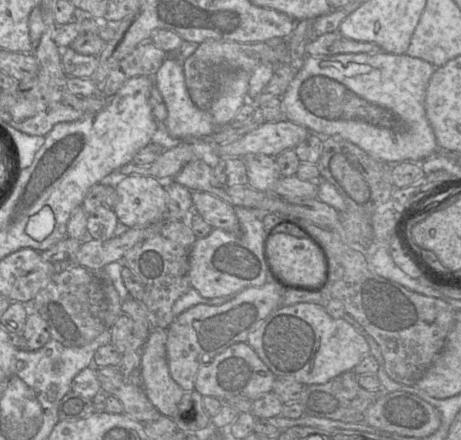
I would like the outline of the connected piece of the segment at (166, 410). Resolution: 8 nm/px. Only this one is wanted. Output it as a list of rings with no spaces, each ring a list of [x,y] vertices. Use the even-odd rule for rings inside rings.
[[[154,329],[141,349],[145,394],[162,416],[173,417],[185,391],[172,379],[166,356],[167,329]]]

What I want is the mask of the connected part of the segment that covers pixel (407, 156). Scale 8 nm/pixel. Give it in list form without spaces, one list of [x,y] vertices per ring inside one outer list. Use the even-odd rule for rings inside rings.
[[[406,53],[307,55],[303,66],[281,97],[283,111],[287,120],[306,127],[310,132],[321,137],[341,137],[377,160],[389,164],[405,161],[420,163],[439,150],[425,110],[426,90],[434,71],[431,63]]]

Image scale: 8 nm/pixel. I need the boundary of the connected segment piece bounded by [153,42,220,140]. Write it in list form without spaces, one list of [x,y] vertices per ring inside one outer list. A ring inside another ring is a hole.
[[[184,42],[180,49],[167,52],[166,59],[164,60],[161,67],[153,77],[154,83],[157,86],[158,90],[160,91],[167,108],[167,118],[163,123],[160,124],[163,125],[164,129],[173,139],[179,139],[179,140],[197,139],[220,130],[220,126],[216,124],[209,110],[199,109],[193,103],[186,88],[184,70],[183,70],[184,61],[197,49],[198,45],[199,43],[197,42]]]

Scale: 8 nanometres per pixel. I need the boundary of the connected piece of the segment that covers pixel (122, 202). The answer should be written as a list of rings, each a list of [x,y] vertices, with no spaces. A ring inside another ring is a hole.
[[[127,176],[114,188],[117,203],[113,211],[120,223],[135,228],[165,220],[167,193],[163,181],[151,176]]]

